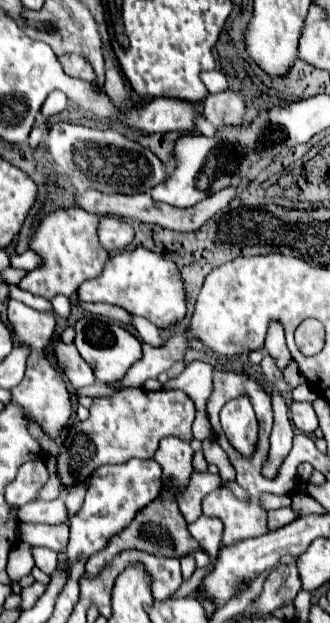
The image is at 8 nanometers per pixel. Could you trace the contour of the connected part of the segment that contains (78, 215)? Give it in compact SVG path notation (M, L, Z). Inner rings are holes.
M58 208L46 214L28 242L30 250L42 258L42 264L36 270L28 272L20 280L18 288L28 290L34 296L42 296L46 300L52 300L58 294L70 298L78 292L84 280L100 276L110 254L106 252L106 248L102 248L98 240L98 222L100 218L96 214L88 214L76 208Z

